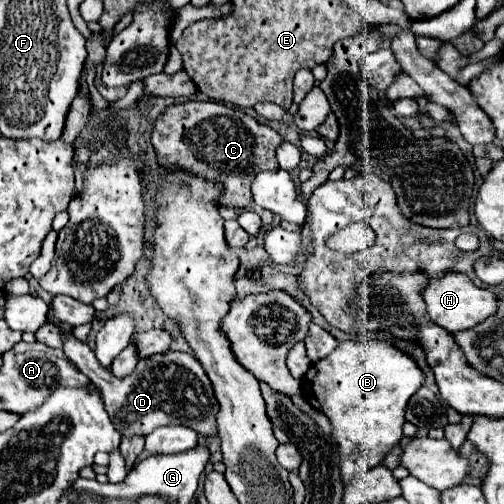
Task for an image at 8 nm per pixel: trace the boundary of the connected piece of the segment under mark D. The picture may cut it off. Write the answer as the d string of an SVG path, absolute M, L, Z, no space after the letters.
M56 324L64 332L64 354L72 360L102 394L104 408L122 436L148 436L152 430L170 424L182 424L194 428L198 434L216 436L216 414L218 402L214 398L212 384L204 374L204 368L192 354L184 352L164 352L150 358L138 360L134 372L122 380L114 378L110 370L100 368L100 362L94 358L94 352L82 344L68 324Z

